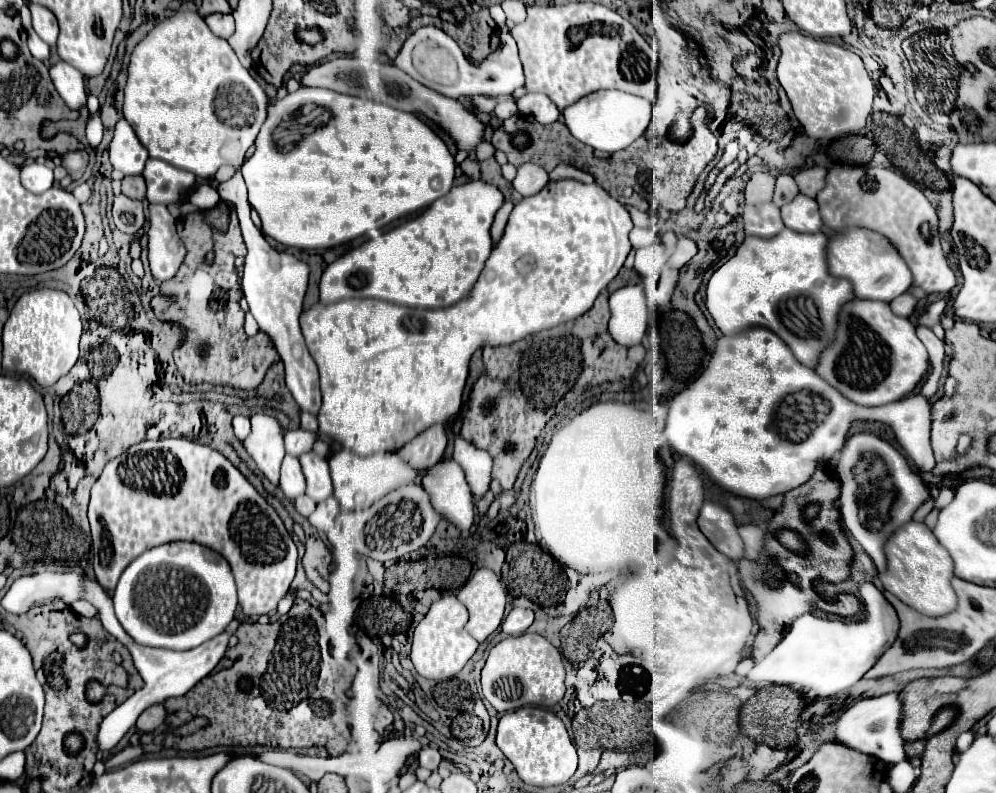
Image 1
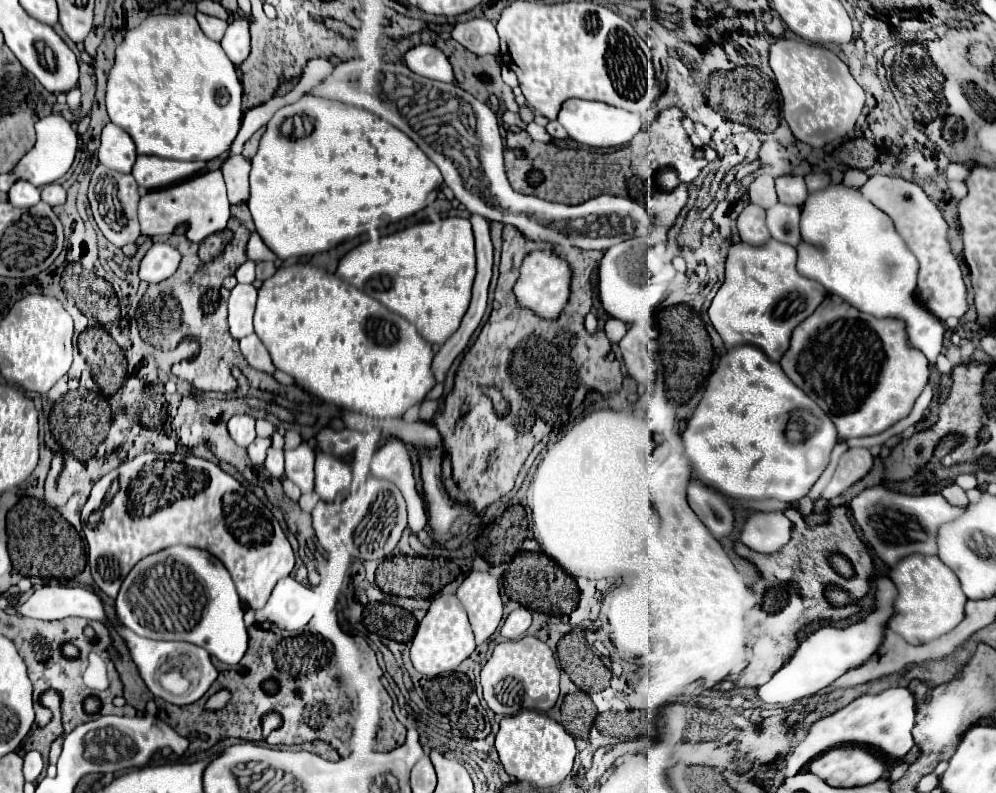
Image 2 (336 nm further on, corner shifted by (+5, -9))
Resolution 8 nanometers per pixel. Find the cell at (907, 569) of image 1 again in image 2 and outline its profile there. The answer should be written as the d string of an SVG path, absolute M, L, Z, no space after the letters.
M911 554L889 570L889 578L899 590L895 600L895 614L889 620L889 628L901 634L909 644L931 642L947 634L961 622L967 596L963 594L961 582L955 572L945 566L937 556Z

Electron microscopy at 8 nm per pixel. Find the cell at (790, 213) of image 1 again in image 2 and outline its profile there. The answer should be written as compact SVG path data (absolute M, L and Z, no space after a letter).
M775 204L767 210L767 228L771 236L779 242L797 246L799 244L799 206L787 206L787 204Z

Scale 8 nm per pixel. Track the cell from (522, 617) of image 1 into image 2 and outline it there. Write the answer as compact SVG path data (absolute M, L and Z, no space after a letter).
M519 608L519 610L513 610L503 628L501 628L501 636L505 640L515 640L515 638L521 638L525 634L525 630L531 626L531 612L527 608Z

